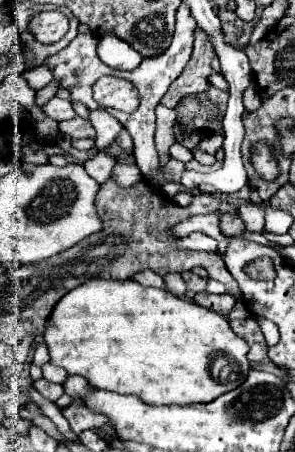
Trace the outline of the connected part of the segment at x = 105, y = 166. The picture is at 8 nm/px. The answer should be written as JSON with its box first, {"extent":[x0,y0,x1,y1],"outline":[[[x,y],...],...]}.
{"extent":[83,151,115,183],"outline":[[[95,151],[95,155],[83,163],[87,173],[99,183],[105,181],[105,177],[109,177],[109,173],[113,171],[113,165],[115,165],[115,157],[107,151]]]}

